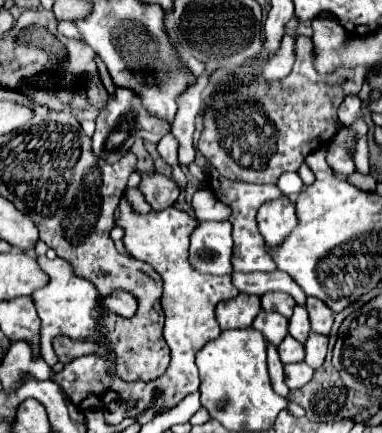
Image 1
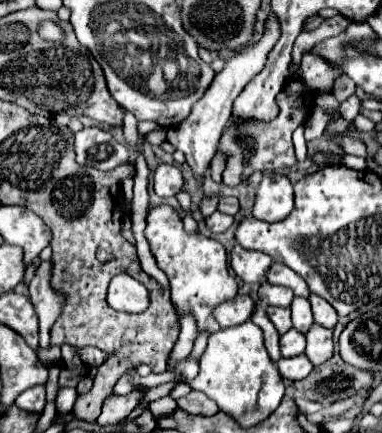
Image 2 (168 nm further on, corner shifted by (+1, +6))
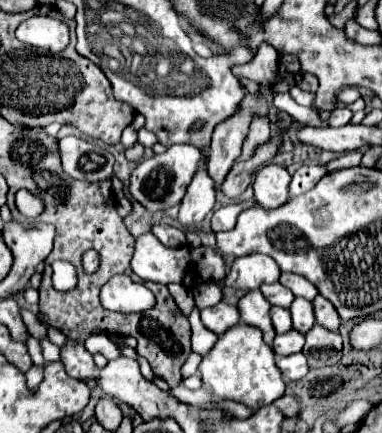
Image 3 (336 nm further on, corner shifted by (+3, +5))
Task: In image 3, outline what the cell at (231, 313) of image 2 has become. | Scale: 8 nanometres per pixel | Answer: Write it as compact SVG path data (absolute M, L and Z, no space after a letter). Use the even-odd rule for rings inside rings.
M217 303L215 307L203 309L201 311L201 321L207 329L211 329L217 335L223 335L229 327L237 325L241 319L239 309L235 305L227 305L227 303Z

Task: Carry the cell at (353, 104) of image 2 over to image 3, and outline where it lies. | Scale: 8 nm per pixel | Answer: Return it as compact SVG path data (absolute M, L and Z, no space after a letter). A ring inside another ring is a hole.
M339 107L339 109L331 111L329 125L331 125L331 127L343 127L343 125L347 125L347 123L351 121L351 117L353 117L351 109L347 109L347 107Z

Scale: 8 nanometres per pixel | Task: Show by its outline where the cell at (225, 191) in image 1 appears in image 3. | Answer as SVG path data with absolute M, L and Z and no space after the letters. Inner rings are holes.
M245 255L233 261L233 267L225 279L225 287L253 291L263 283L275 283L279 275L281 269L269 255Z

